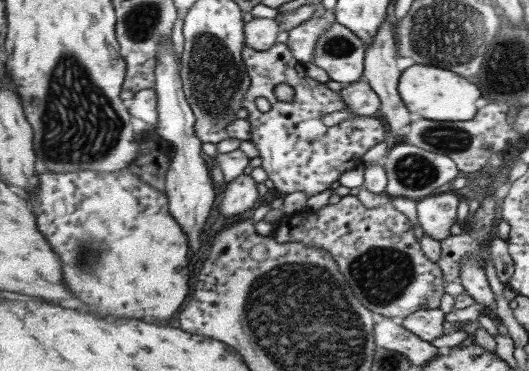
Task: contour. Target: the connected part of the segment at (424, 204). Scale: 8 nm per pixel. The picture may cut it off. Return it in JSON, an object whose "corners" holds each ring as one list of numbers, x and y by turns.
{"corners":[[452,192,434,193,416,202,417,221,422,234,436,242,450,236,449,229,456,223,456,205,459,198]]}

